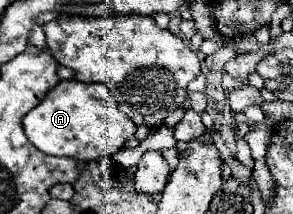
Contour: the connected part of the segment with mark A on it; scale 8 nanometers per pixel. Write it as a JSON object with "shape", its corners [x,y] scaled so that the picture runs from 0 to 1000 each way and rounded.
{"shape":[[[246,369],[205,379],[164,425],[164,453],[96,519],[82,547],[82,612],[102,668],[157,724],[314,752],[416,696],[423,668],[457,640],[464,575],[403,519],[403,481],[355,388],[273,388]]]}

